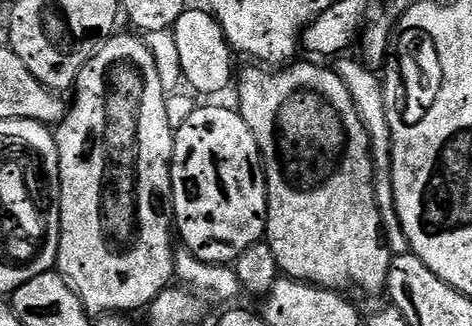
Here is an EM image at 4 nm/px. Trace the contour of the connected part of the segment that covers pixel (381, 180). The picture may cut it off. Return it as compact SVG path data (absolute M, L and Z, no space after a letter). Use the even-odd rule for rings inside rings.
M343 56L334 63L333 69L349 88L349 96L357 106L357 116L361 116L361 124L365 124L365 132L369 132L371 141L371 159L375 165L375 199L383 225L383 236L392 255L408 253L407 237L399 223L393 200L393 180L391 179L391 132L392 119L387 119L387 102L383 99L383 86L374 69L368 68L362 61L354 62L351 56Z

